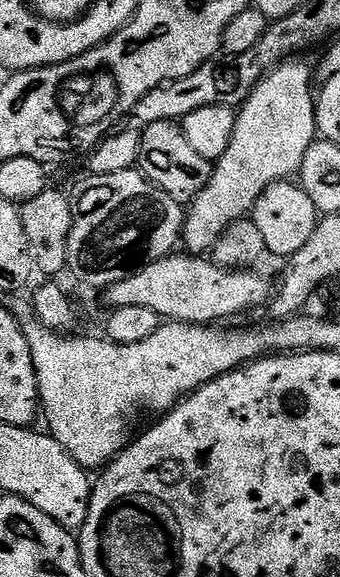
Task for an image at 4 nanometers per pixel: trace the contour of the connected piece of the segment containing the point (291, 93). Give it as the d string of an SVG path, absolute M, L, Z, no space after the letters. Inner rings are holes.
M289 58L275 68L273 72L268 73L267 76L261 80L260 84L252 91L246 103L239 109L236 126L234 128L234 138L230 138L230 146L226 150L226 154L222 154L222 158L215 161L214 171L210 182L202 190L202 194L198 194L198 198L192 201L190 207L186 212L186 219L184 221L184 230L182 233L182 244L189 253L192 254L208 254L211 253L212 247L216 245L221 238L228 233L229 228L238 220L245 219L251 213L252 207L258 202L258 198L267 190L271 184L278 184L287 181L289 178L295 177L299 173L302 166L302 158L306 158L306 152L310 150L310 146L315 144L318 139L318 129L316 127L316 102L317 97L314 95L314 88L312 92L312 76L314 80L314 68L308 64L303 64L300 58Z

